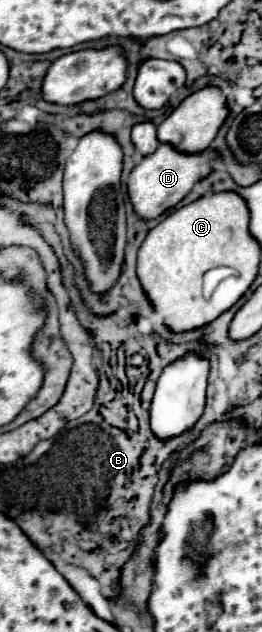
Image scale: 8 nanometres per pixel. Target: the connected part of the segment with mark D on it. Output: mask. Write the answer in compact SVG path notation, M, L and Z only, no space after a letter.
M160 145L152 155L144 157L128 177L128 197L136 215L140 219L156 219L164 211L172 209L192 191L192 185L196 181L204 179L212 171L210 161L214 155L216 155L214 151L200 155L184 155L168 145Z

